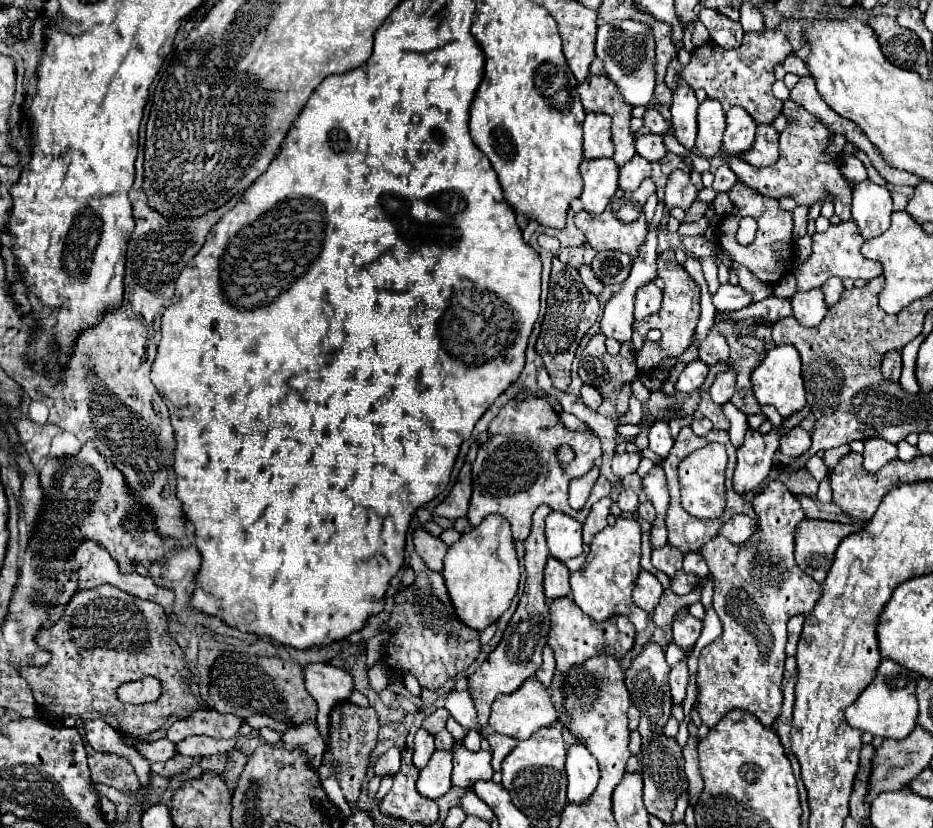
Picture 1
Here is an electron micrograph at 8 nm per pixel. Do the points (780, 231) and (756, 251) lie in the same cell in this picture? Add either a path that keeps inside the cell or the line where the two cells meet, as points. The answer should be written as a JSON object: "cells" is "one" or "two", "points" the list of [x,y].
{"cells":"one","points":[[765,240]]}

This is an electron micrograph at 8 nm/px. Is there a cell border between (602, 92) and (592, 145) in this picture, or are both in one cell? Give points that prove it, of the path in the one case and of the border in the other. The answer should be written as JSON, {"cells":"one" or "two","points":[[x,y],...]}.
{"cells":"two","points":[[586,112],[604,113],[605,115],[609,115],[609,117],[611,117],[612,125],[610,130],[612,135],[612,144],[614,145],[613,158]]}

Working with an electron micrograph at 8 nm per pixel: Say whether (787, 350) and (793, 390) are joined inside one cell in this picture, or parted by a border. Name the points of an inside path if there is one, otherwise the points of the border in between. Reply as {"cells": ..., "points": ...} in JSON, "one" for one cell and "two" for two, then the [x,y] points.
{"cells":"one","points":[[784,375]]}

